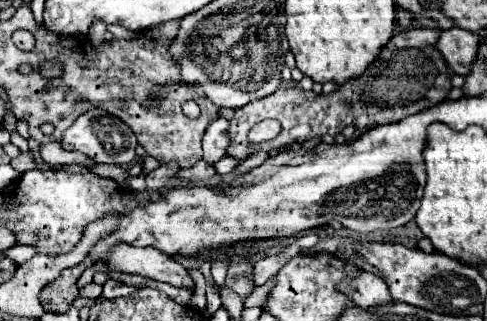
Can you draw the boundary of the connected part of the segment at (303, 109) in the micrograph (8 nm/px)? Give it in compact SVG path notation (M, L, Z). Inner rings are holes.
M410 29L404 33L394 35L384 49L380 49L380 55L374 63L360 75L344 85L340 85L332 97L318 95L314 91L304 91L298 87L298 83L292 83L292 87L286 85L286 81L280 81L280 87L274 91L274 95L268 95L264 99L252 101L250 105L244 105L242 109L236 109L234 119L230 121L230 147L228 155L236 161L244 161L248 155L264 149L274 151L282 149L282 145L302 143L306 139L316 139L320 135L338 135L344 127L352 125L358 131L374 129L384 123L396 123L402 121L408 115L420 113L424 109L430 109L444 101L448 97L450 75L446 61L434 47L438 39L438 29ZM264 119L278 119L282 123L282 131L276 139L248 145L246 135L248 131L264 121Z

